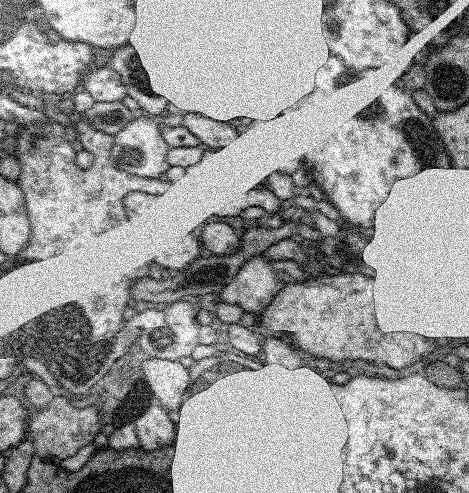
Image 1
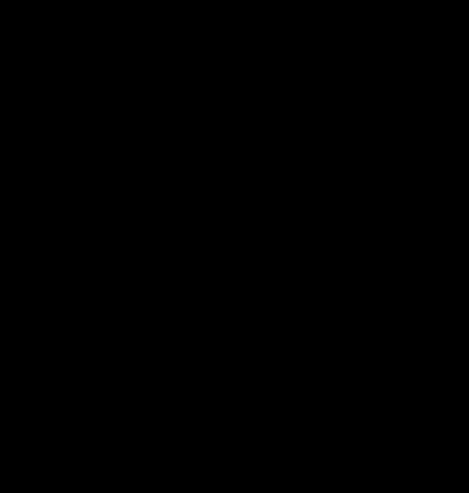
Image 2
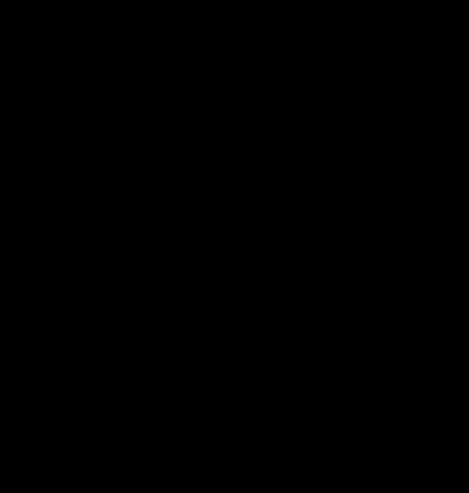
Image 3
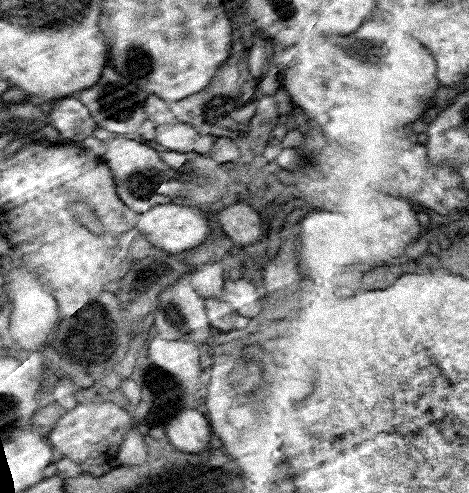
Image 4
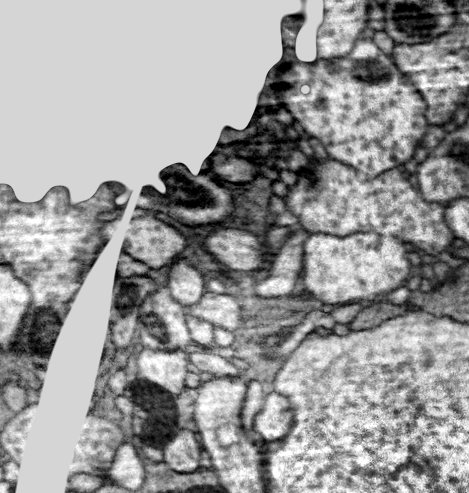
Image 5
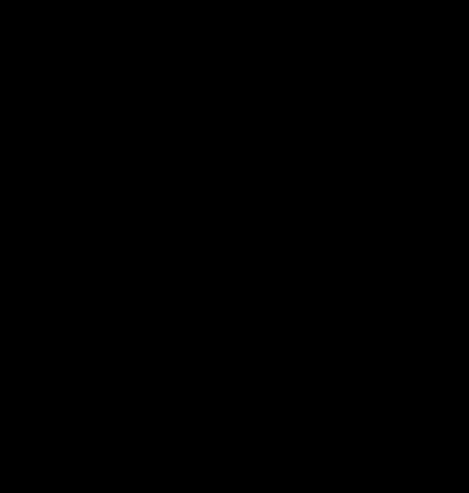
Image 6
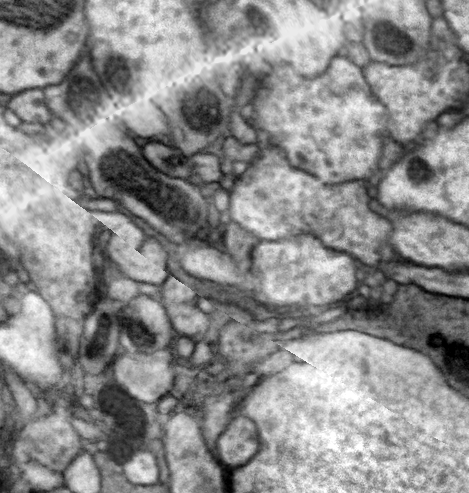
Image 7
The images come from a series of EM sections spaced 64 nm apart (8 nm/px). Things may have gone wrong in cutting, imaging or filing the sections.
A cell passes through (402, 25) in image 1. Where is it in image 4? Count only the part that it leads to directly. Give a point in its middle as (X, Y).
(294, 3)

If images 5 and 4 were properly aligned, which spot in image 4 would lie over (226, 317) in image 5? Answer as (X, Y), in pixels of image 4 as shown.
(243, 300)

